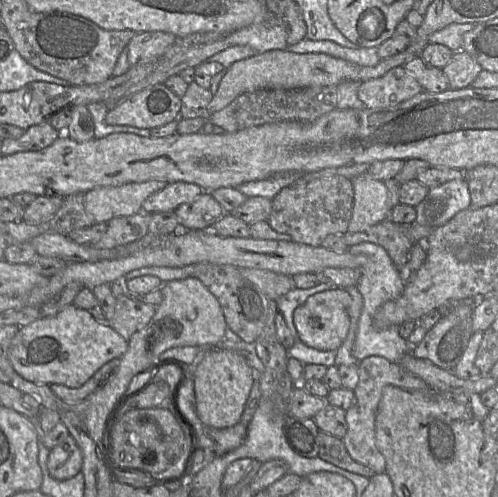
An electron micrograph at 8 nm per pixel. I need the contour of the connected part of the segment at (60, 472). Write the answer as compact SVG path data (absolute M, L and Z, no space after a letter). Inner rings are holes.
M71 435L49 451L47 468L49 474L59 481L70 479L81 471L82 454Z

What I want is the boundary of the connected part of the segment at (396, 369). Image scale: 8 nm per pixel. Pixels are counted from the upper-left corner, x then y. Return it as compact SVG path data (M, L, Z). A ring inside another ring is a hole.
M369 356L359 361L357 368L359 380L357 386L353 389L354 402L345 412L347 432L342 441L354 461L367 466L375 474L385 473L386 461L377 449L375 442L375 417L383 388L392 385L408 391L421 391L433 398L444 394L434 391L422 379L407 372L399 364L392 363L380 356Z

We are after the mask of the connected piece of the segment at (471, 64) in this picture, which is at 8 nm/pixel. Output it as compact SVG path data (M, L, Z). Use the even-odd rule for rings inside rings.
M463 50L454 52L450 62L442 68L450 89L455 90L470 87L482 70L480 64Z

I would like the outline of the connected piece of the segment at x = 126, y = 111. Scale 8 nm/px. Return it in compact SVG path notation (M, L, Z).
M164 84L134 93L109 108L105 121L109 125L153 129L179 118L181 98Z

